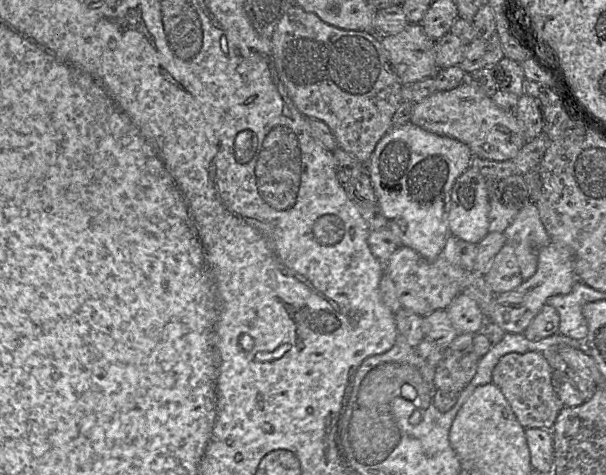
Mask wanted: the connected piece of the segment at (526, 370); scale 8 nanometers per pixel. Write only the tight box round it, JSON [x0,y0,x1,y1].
[491,351,563,430]

